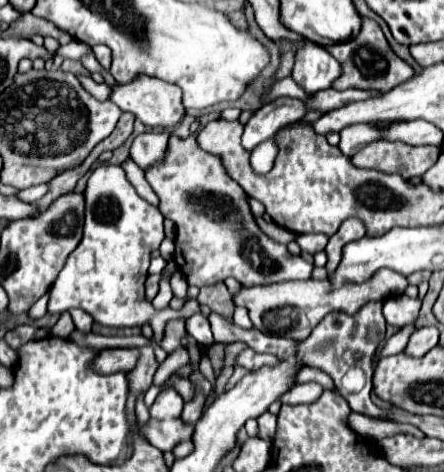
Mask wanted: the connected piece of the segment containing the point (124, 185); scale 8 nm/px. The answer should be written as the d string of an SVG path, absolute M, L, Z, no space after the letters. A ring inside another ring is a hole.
M102 164L98 166L92 176L88 178L86 186L86 222L84 222L84 238L78 244L78 248L70 254L64 270L56 278L54 286L50 288L50 298L48 298L48 314L62 314L72 308L82 308L84 312L92 314L96 322L102 326L116 326L116 328L126 328L126 326L144 326L146 322L152 324L153 337L151 339L153 347L160 346L164 326L168 320L174 318L188 318L192 312L200 310L200 302L190 299L184 304L182 310L154 310L154 306L146 300L144 296L144 280L148 274L150 266L150 256L154 250L158 250L160 242L164 240L164 216L156 206L150 206L144 198L140 198L134 190L134 186L128 182L124 170L114 164Z

